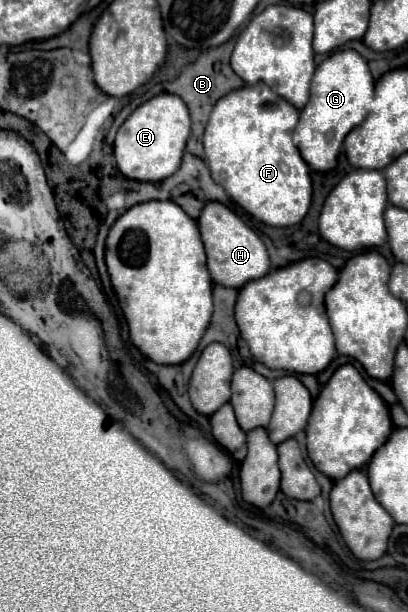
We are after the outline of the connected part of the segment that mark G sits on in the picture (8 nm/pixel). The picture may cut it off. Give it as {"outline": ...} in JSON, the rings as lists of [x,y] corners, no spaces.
{"outline":[[[337,50],[317,66],[311,82],[311,98],[301,110],[299,124],[293,132],[293,144],[299,148],[303,160],[309,164],[311,170],[335,170],[345,136],[371,114],[373,94],[375,80],[359,52]]]}

